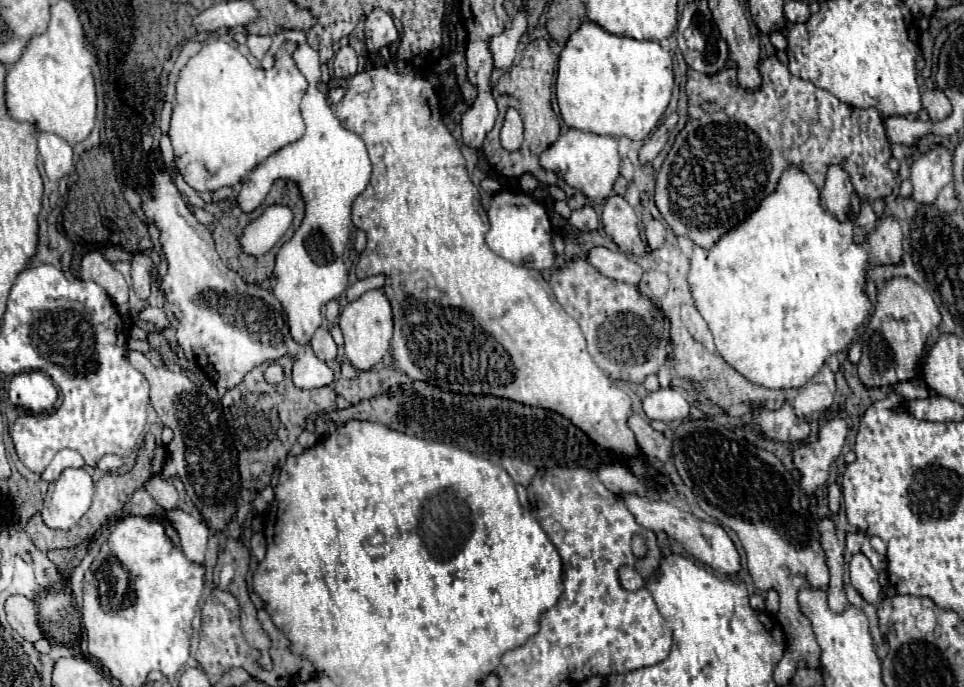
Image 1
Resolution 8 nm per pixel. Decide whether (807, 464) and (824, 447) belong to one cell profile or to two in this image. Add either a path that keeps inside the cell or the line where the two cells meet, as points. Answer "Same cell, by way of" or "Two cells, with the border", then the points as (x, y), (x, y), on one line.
Same cell, by way of (815, 462)

